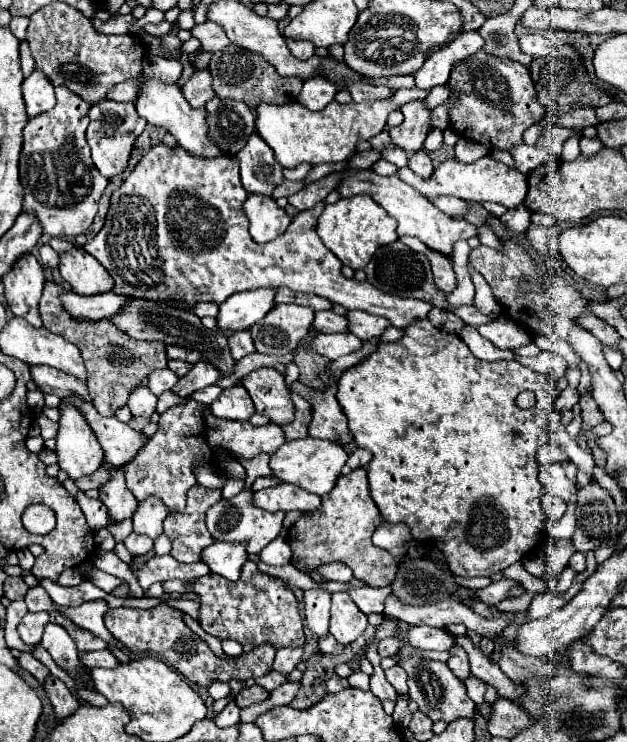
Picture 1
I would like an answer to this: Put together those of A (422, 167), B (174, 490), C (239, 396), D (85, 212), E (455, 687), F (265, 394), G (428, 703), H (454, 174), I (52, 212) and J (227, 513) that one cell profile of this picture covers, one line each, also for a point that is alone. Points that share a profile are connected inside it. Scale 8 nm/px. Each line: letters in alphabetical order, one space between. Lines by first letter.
A
B
C
D I
E G
F
H
J

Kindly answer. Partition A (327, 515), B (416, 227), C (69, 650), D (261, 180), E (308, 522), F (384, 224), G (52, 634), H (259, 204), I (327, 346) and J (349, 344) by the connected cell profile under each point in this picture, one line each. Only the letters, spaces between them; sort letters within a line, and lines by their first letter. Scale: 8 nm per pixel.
A E
B
C G
D
F
H
I J

